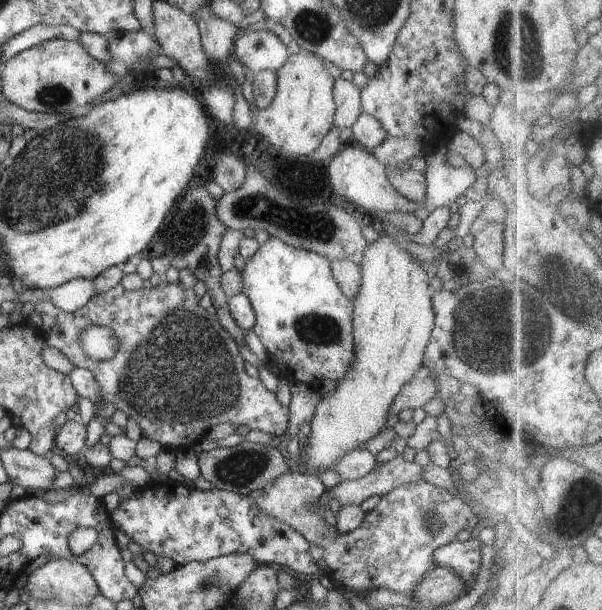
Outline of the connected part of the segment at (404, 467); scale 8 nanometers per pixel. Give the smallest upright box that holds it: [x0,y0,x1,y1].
[330,455,422,506]

